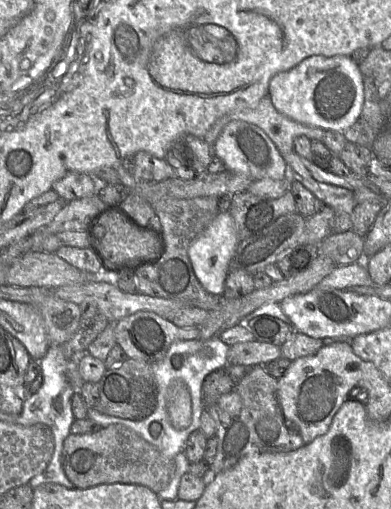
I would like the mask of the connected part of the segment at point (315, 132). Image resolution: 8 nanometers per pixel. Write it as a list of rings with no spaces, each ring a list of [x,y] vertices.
[[[269,95],[263,97],[253,109],[224,116],[230,116],[230,121],[240,120],[258,126],[273,141],[282,157],[294,151],[296,137],[304,135],[310,140],[323,142],[326,134],[324,129],[306,126],[281,114],[272,104]]]

